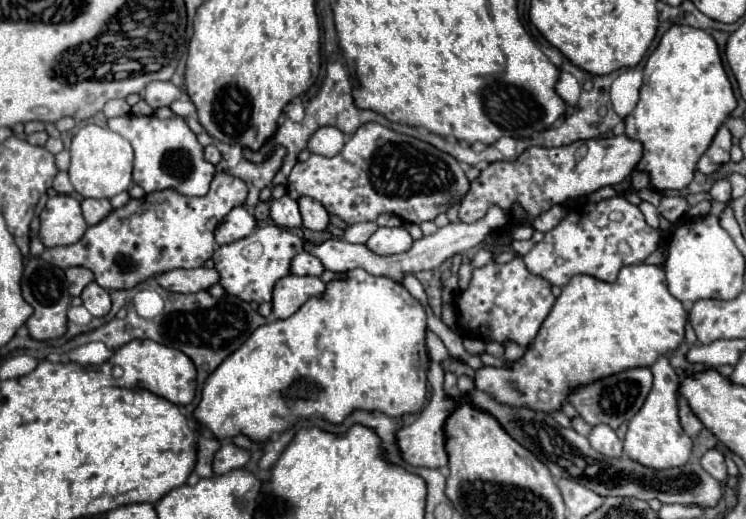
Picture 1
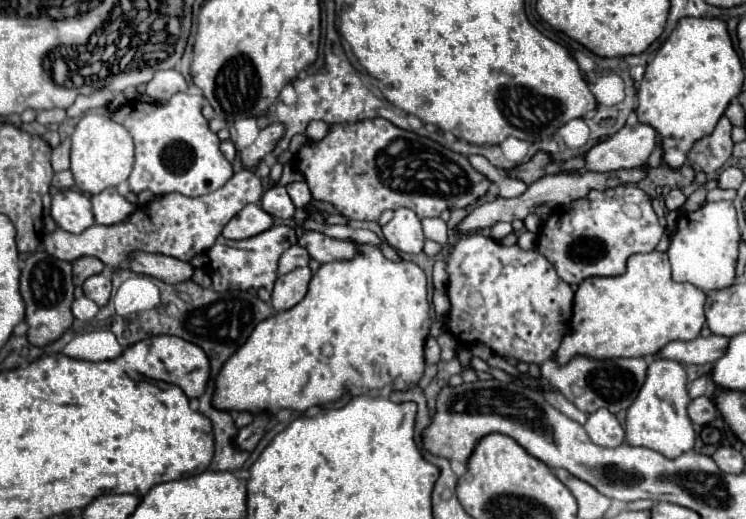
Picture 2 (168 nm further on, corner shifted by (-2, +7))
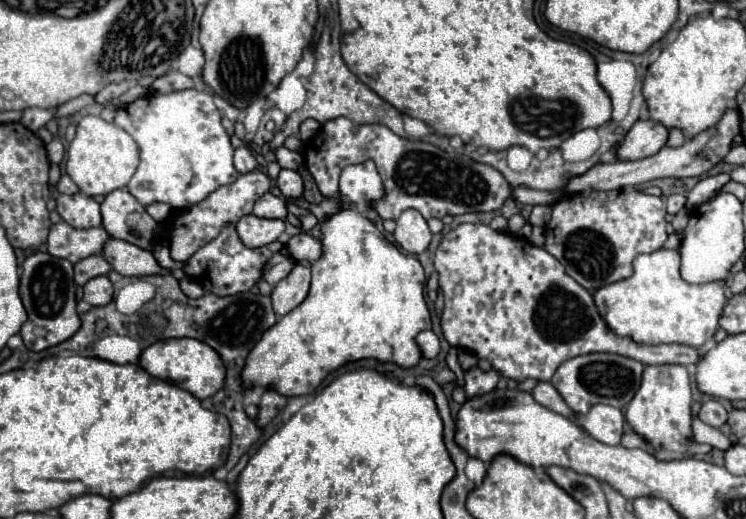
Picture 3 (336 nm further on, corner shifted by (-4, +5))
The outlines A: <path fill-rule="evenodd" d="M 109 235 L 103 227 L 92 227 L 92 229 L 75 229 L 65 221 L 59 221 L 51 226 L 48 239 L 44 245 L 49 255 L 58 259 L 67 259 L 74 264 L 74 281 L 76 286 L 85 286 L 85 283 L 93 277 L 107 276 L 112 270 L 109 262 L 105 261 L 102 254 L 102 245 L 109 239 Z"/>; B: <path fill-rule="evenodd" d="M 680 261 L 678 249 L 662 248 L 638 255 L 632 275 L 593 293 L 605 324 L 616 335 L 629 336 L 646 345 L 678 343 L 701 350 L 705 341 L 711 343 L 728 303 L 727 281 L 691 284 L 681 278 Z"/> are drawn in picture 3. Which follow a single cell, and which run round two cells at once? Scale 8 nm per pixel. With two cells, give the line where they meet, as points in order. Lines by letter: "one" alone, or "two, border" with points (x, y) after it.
A: two, border (101, 254), (94, 253), (85, 256), (74, 264)
B: one

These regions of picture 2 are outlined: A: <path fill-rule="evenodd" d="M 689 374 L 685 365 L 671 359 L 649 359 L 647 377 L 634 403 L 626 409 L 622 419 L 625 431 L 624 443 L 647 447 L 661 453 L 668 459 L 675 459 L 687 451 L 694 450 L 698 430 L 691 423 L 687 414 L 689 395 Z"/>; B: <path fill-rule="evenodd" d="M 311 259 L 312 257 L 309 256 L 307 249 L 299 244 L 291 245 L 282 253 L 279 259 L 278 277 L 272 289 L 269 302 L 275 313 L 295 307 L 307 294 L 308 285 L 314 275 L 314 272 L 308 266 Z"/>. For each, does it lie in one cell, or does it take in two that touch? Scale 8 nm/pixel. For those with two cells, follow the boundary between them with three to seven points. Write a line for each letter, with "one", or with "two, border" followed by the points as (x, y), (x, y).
A: one
B: two, border (308, 266), (300, 266), (278, 275)

